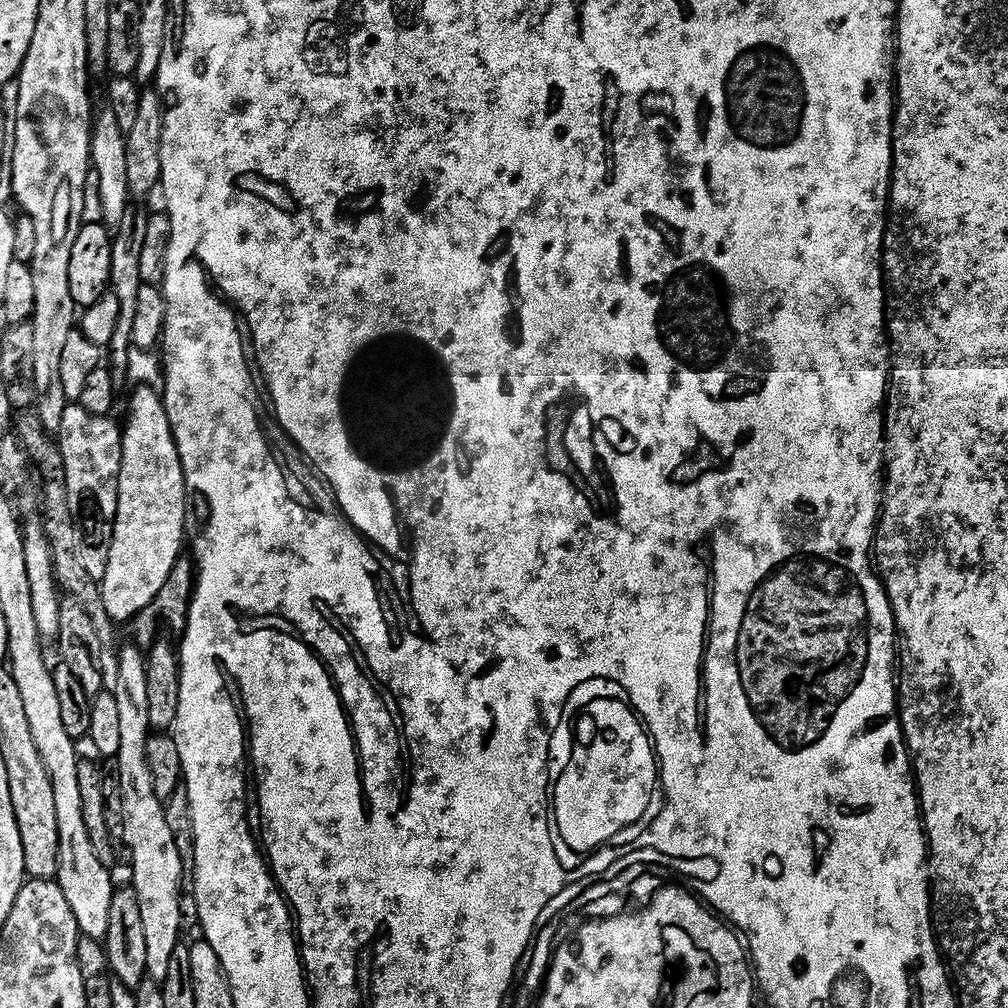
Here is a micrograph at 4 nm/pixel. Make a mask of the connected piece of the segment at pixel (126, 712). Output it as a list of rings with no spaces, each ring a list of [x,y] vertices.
[[[139,647],[124,648],[120,652],[120,661],[116,664],[116,688],[114,695],[118,702],[120,737],[122,746],[118,746],[118,754],[114,764],[120,767],[118,789],[120,792],[122,810],[124,811],[124,838],[132,851],[132,880],[131,883],[138,894],[138,906],[142,906],[142,927],[146,934],[146,966],[147,979],[152,982],[162,982],[170,971],[170,958],[174,950],[181,947],[180,940],[180,875],[185,875],[186,860],[180,857],[180,848],[176,845],[176,836],[164,817],[165,805],[154,794],[153,779],[150,778],[150,768],[146,762],[146,746],[150,735],[150,714],[146,699],[146,656]]]

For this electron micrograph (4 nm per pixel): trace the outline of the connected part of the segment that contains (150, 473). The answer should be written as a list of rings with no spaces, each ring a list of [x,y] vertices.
[[[137,387],[137,392],[133,394],[132,401],[128,404],[128,421],[122,424],[122,439],[120,442],[120,477],[116,480],[116,520],[112,524],[113,545],[120,544],[120,600],[124,605],[121,606],[120,612],[127,618],[134,618],[147,604],[152,604],[154,598],[166,586],[166,578],[174,570],[177,560],[181,559],[182,552],[180,547],[186,544],[186,521],[188,518],[188,501],[184,498],[184,471],[180,465],[180,456],[176,453],[176,443],[172,438],[172,431],[168,425],[168,419],[164,413],[164,406],[159,395],[156,396],[151,387]]]

